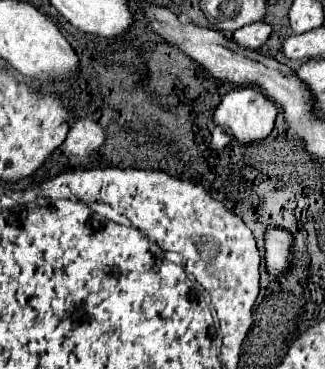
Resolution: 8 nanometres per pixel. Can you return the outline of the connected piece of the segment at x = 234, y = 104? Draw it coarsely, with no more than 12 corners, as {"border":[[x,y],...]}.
{"border":[[256,87],[230,89],[214,125],[240,143],[266,139],[276,105]]}

